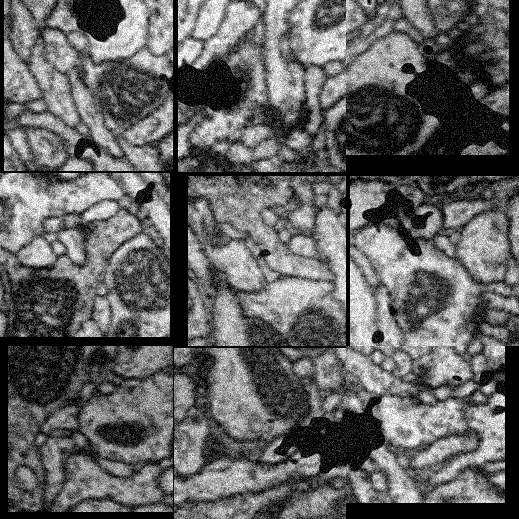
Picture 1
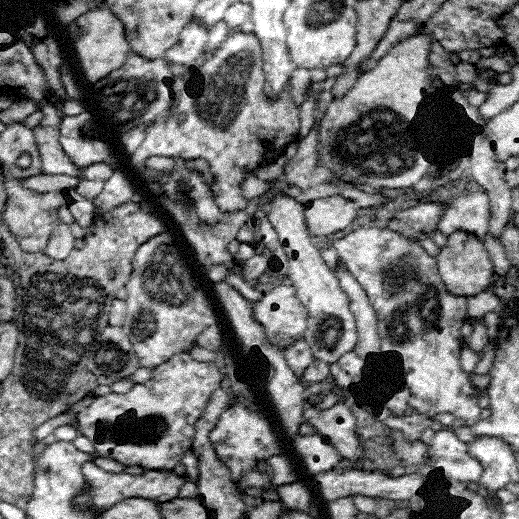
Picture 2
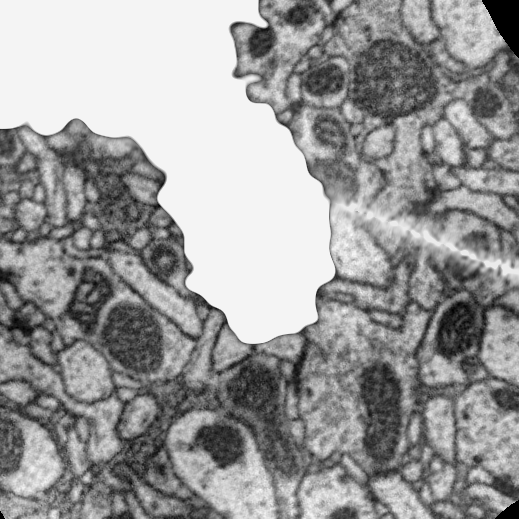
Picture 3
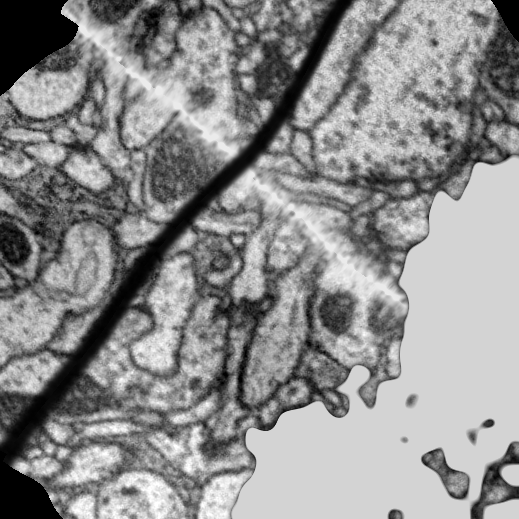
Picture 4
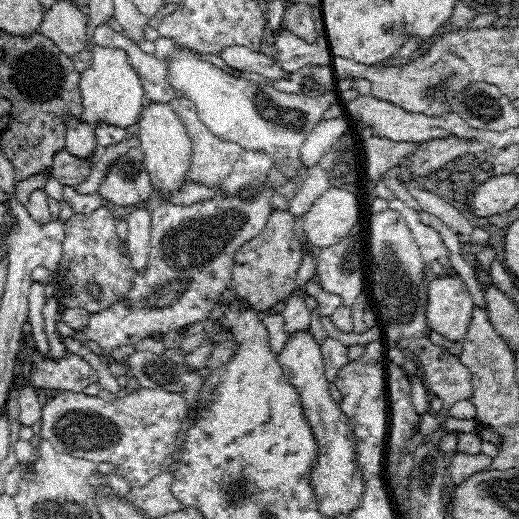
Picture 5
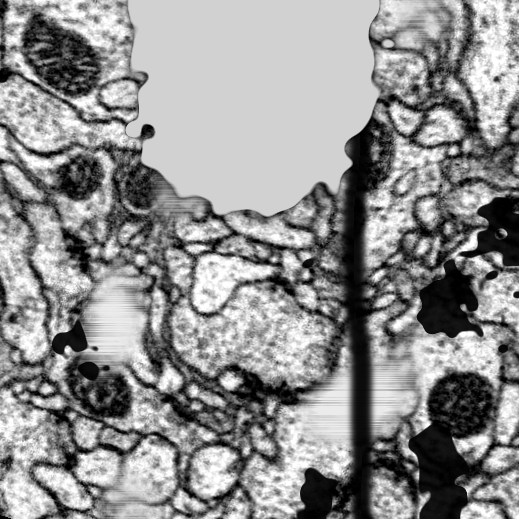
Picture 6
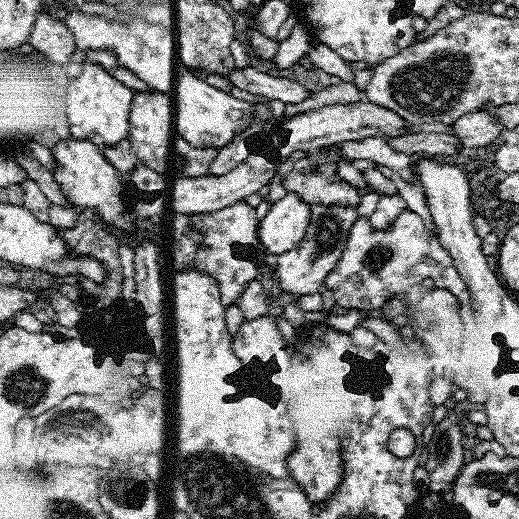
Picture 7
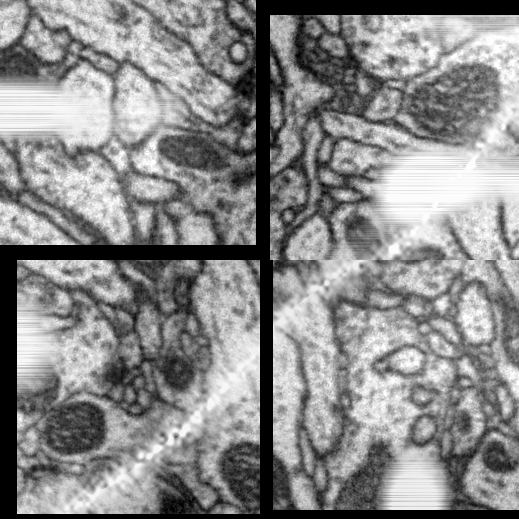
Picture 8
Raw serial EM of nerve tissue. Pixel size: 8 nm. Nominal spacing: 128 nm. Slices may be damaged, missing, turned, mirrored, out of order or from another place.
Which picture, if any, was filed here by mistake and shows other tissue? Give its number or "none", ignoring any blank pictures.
6

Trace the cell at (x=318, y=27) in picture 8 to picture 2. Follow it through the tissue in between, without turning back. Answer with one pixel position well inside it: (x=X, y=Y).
(x=222, y=113)

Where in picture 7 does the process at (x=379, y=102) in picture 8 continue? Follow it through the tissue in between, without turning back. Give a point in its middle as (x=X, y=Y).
(x=345, y=94)

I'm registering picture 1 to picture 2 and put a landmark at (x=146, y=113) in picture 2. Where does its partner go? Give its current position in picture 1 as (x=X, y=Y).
(x=164, y=102)

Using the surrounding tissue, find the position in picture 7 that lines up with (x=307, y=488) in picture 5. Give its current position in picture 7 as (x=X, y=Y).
(x=295, y=489)

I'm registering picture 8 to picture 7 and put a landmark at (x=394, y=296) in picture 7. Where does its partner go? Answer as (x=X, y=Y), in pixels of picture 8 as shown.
(x=433, y=281)

